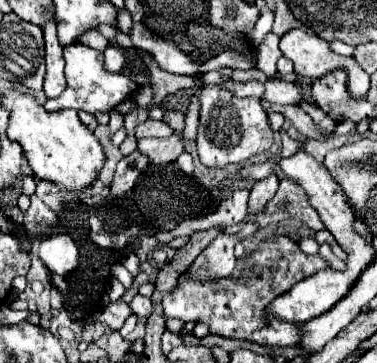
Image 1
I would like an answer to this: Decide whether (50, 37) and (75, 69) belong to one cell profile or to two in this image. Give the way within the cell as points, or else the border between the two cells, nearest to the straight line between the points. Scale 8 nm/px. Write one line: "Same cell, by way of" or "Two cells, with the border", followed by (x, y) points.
Two cells, with the border (49, 99), (60, 96), (60, 94), (64, 92), (67, 86), (65, 75), (65, 58), (63, 55), (64, 47)

